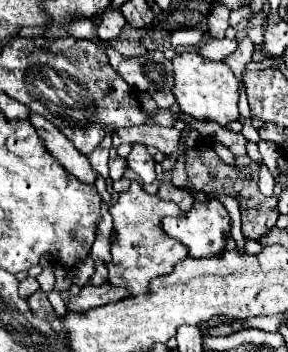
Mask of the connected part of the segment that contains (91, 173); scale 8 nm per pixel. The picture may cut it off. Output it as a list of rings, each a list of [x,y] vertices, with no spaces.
[[[31,113],[31,123],[37,129],[39,137],[45,141],[45,147],[51,151],[51,155],[71,173],[75,175],[79,181],[83,183],[95,183],[97,179],[97,171],[91,167],[89,159],[83,157],[83,153],[79,153],[71,141],[53,125],[49,123],[45,117]]]

